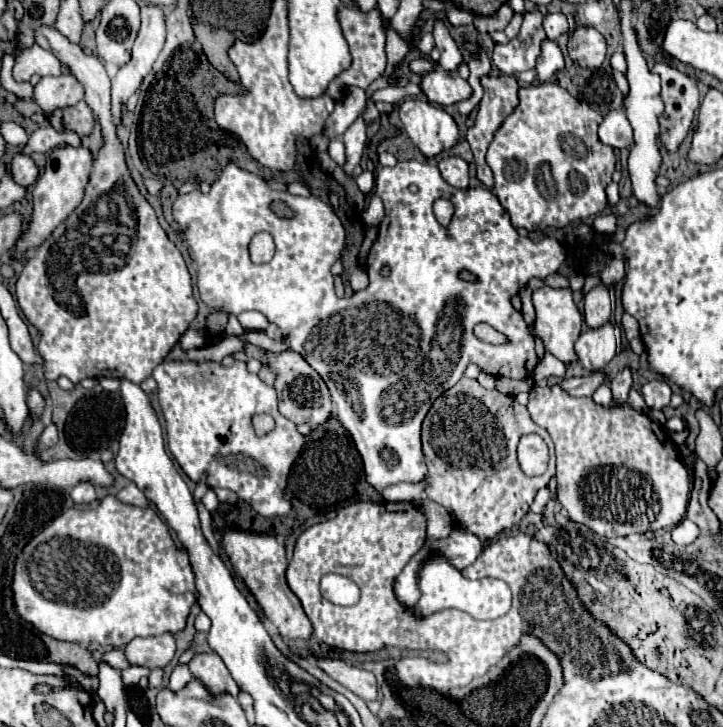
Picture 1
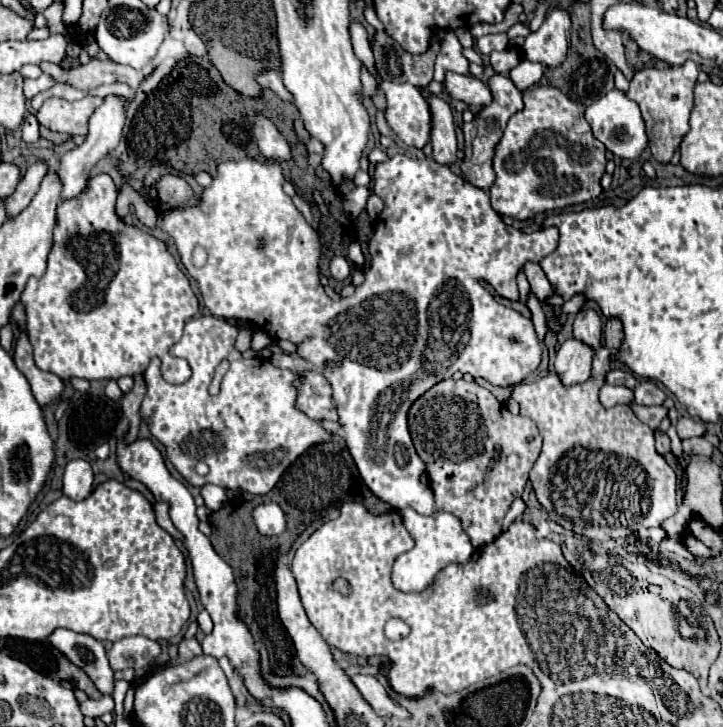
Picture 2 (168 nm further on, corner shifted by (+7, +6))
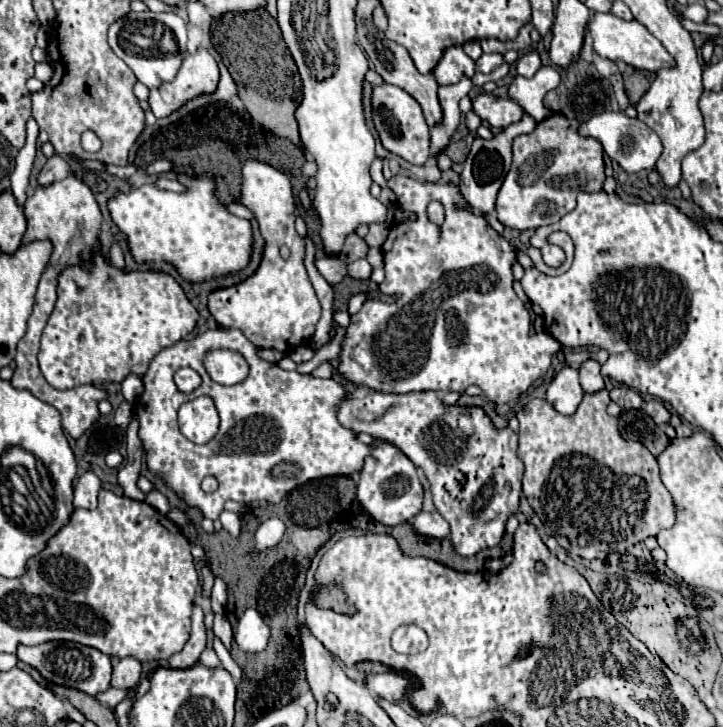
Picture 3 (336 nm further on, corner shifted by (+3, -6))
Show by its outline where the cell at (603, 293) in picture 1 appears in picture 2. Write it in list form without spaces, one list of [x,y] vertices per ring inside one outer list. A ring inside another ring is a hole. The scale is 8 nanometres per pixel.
[[[584,310],[576,316],[574,338],[582,340],[584,344],[590,344],[590,348],[598,352],[602,340],[602,324],[600,324],[600,316],[594,310]]]

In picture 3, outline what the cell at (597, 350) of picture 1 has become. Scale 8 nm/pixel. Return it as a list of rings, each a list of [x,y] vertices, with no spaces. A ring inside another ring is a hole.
[[[564,366],[552,380],[546,392],[546,400],[550,400],[550,404],[554,404],[554,408],[560,414],[574,414],[582,398],[584,398],[584,390],[580,386],[578,370],[572,366]]]

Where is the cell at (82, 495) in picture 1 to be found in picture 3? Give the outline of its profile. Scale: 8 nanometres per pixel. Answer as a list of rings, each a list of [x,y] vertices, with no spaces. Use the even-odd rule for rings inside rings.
[[[94,472],[82,474],[74,484],[74,508],[94,508],[100,490],[100,480]]]

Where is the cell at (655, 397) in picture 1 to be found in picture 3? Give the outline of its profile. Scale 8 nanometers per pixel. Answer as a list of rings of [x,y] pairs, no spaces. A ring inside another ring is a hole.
[[[656,398],[646,400],[644,410],[646,410],[646,414],[648,414],[656,424],[664,424],[664,422],[670,420],[670,412],[668,412],[668,410],[664,408],[664,404],[662,404],[660,400],[656,400]]]

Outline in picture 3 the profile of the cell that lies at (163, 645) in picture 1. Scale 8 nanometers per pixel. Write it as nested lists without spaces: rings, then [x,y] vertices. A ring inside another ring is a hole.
[[[132,656],[122,658],[114,666],[112,686],[114,688],[134,688],[134,686],[138,686],[140,676],[142,676],[142,664],[140,664],[140,660],[136,660]]]

